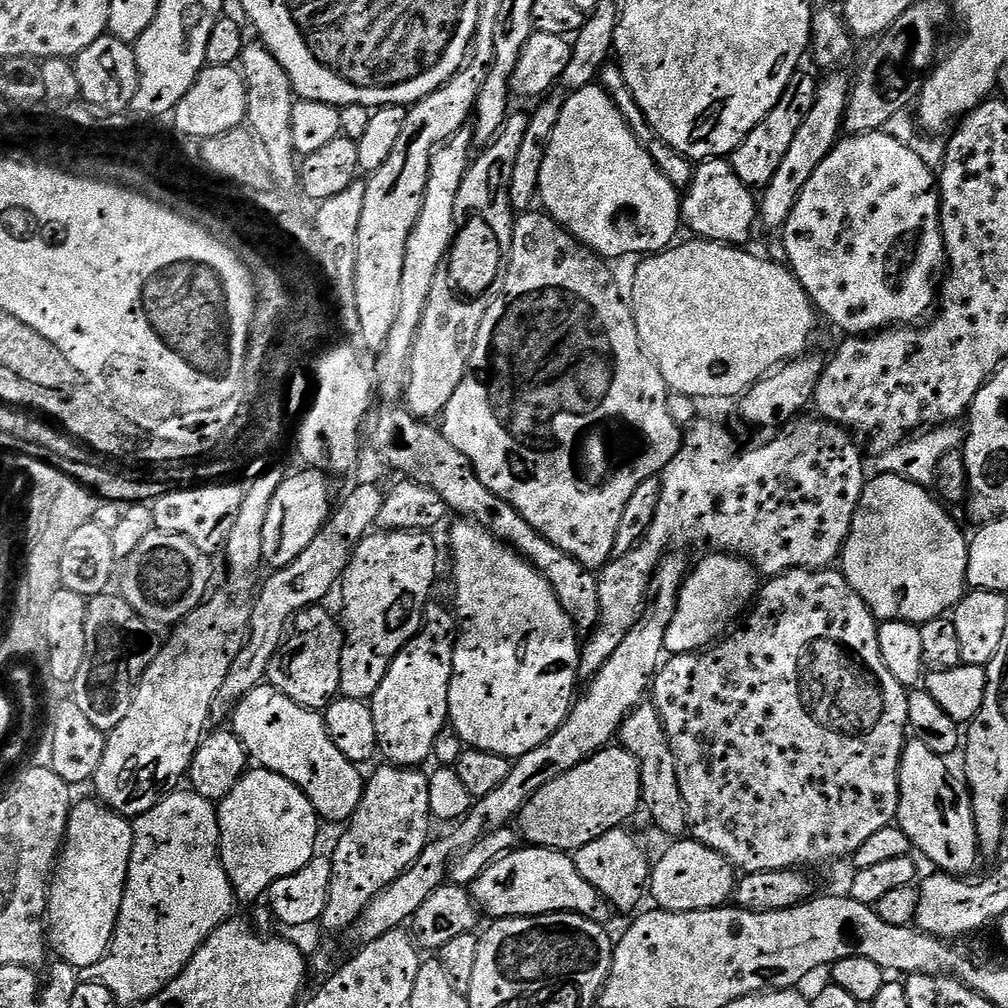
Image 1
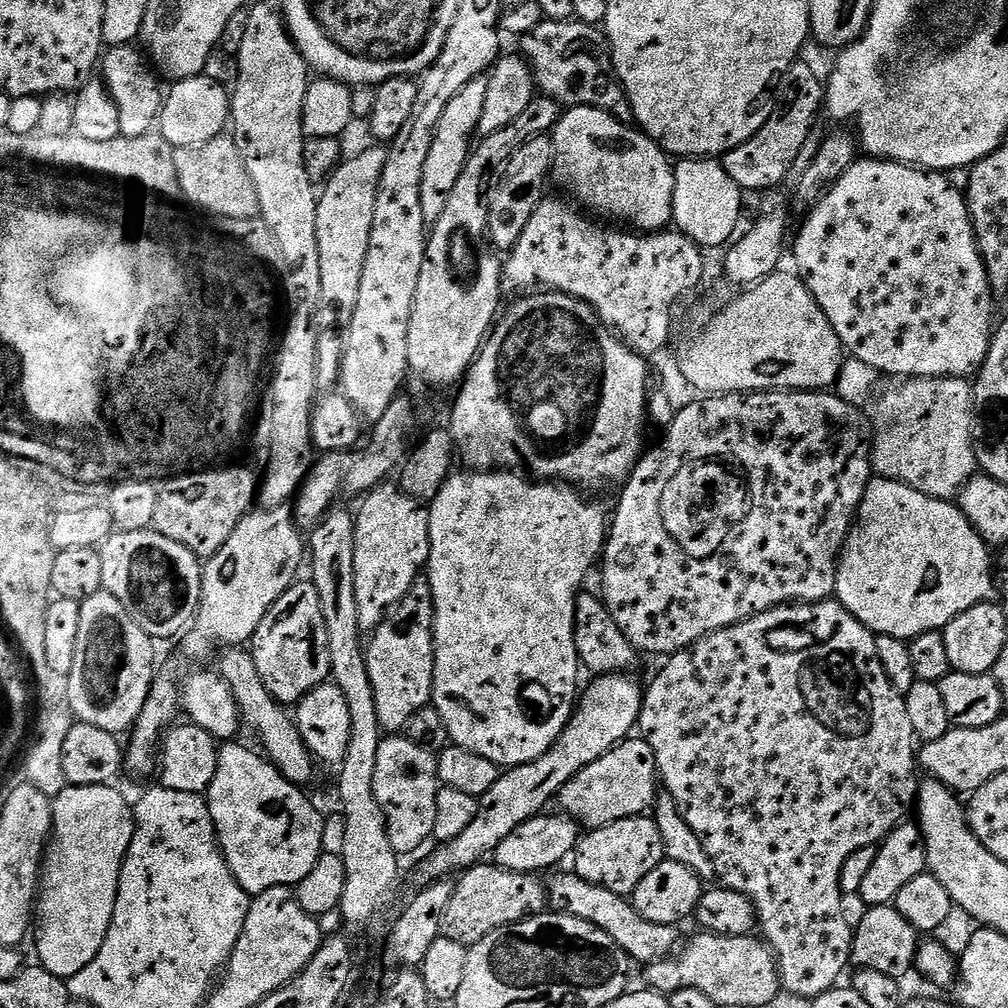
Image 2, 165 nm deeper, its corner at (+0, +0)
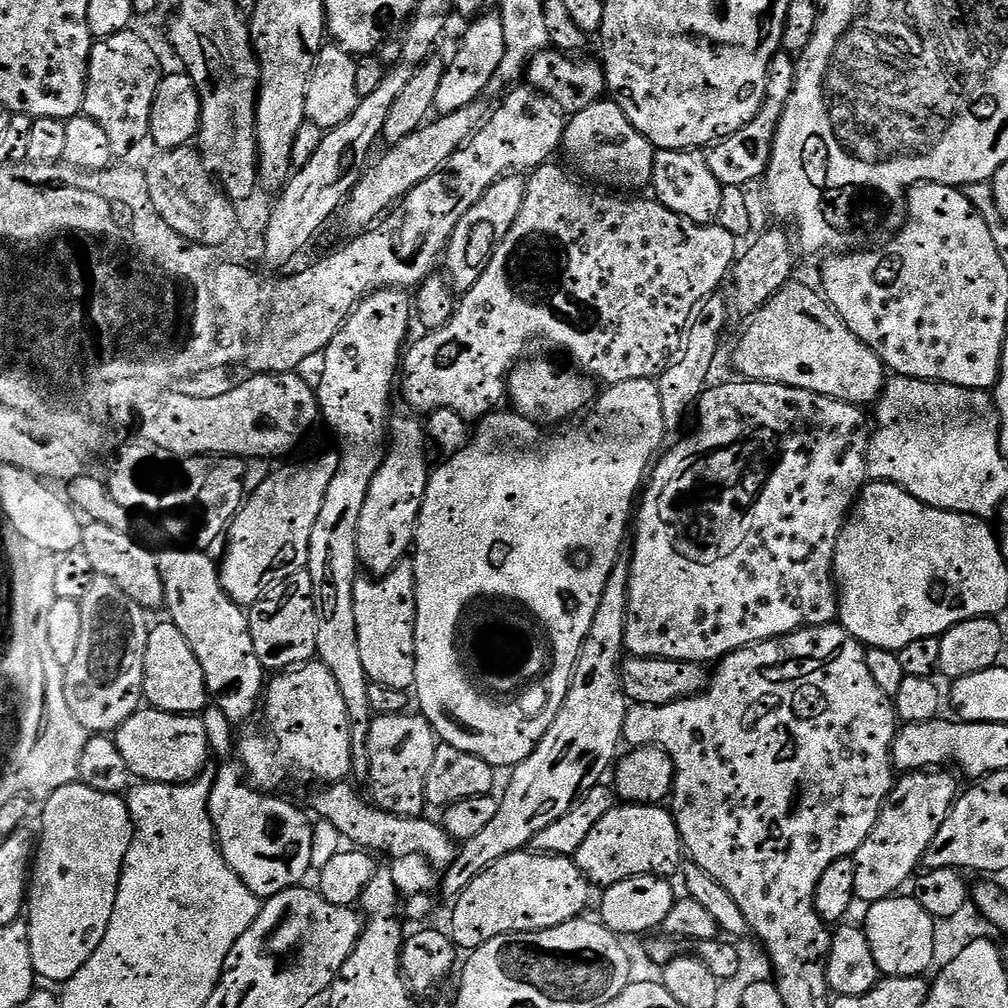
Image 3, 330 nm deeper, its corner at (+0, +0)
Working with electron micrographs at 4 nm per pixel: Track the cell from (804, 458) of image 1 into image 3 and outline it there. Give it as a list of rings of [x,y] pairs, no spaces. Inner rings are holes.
[[[740,378],[737,381],[737,384],[705,388],[694,409],[696,429],[685,440],[678,441],[672,449],[669,447],[655,461],[650,479],[639,497],[638,511],[634,516],[636,546],[632,556],[630,555],[628,617],[624,639],[624,647],[633,657],[657,656],[667,660],[689,660],[695,664],[707,665],[708,660],[719,662],[734,650],[785,636],[800,628],[817,628],[823,624],[831,624],[837,619],[838,589],[832,563],[844,522],[859,500],[860,491],[869,483],[869,417],[868,420],[864,417],[865,409],[861,405],[847,404],[829,396],[814,394],[810,390],[791,388],[785,384],[763,384],[760,380]]]

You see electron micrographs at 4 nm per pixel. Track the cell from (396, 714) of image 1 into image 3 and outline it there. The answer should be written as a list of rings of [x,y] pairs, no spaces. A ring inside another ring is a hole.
[[[401,562],[392,572],[367,579],[357,578],[354,582],[354,622],[358,622],[362,667],[371,683],[408,692],[416,683],[416,569],[411,563]]]

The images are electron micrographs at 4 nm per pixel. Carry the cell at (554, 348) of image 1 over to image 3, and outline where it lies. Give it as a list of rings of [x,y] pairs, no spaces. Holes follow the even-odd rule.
[[[521,359],[508,376],[506,396],[510,404],[512,400],[511,407],[520,416],[541,426],[560,426],[579,417],[595,401],[598,388],[593,377],[587,374],[577,374],[575,371],[572,371],[573,373],[559,372],[548,360],[528,359]],[[575,374],[580,376],[575,376]],[[571,416],[576,417],[571,418]]]

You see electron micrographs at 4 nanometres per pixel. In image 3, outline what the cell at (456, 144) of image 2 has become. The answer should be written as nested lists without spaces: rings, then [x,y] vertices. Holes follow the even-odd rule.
[[[499,15],[477,16],[467,27],[452,60],[450,56],[447,61],[438,94],[434,94],[435,111],[440,116],[454,114],[455,111],[479,101],[487,93],[490,78],[494,78],[494,70],[502,66],[502,54],[506,54],[506,38],[502,34]]]

